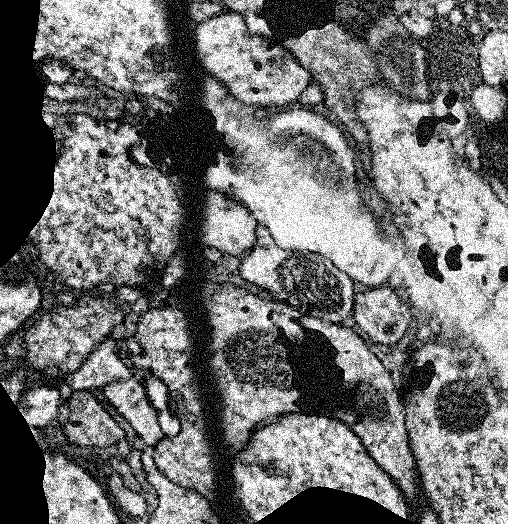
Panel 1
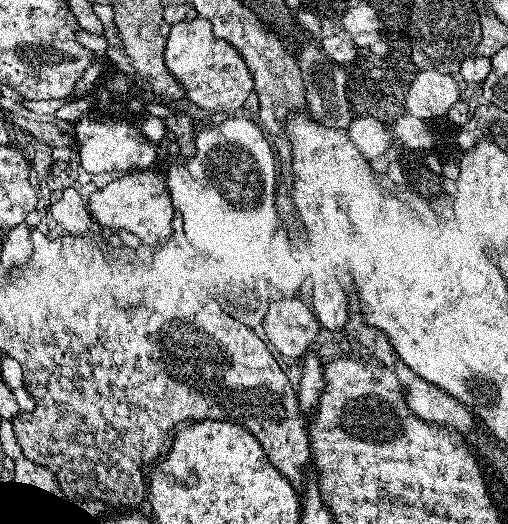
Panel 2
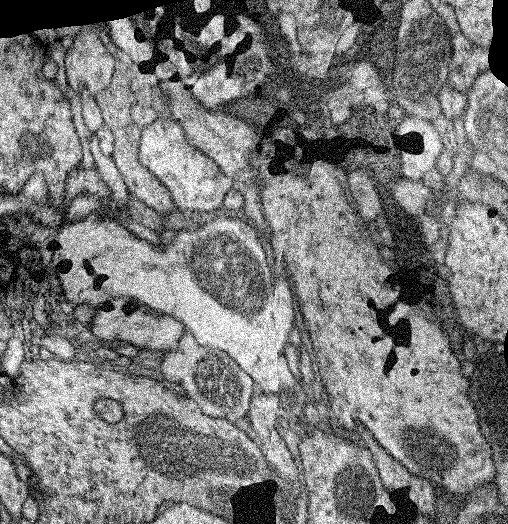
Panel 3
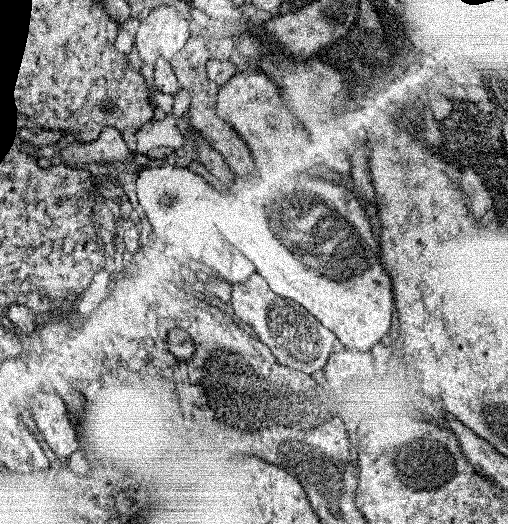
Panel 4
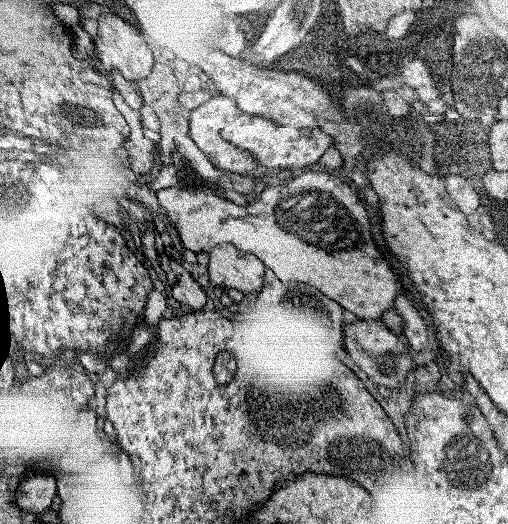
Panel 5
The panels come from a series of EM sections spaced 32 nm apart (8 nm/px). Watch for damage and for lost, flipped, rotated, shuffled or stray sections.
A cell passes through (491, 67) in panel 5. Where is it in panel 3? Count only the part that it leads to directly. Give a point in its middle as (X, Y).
(422, 64)

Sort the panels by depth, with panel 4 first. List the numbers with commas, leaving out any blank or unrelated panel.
4, 3, 5, 1, 2

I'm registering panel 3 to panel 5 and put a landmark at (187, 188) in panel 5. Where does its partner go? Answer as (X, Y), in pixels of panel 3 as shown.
(99, 223)

